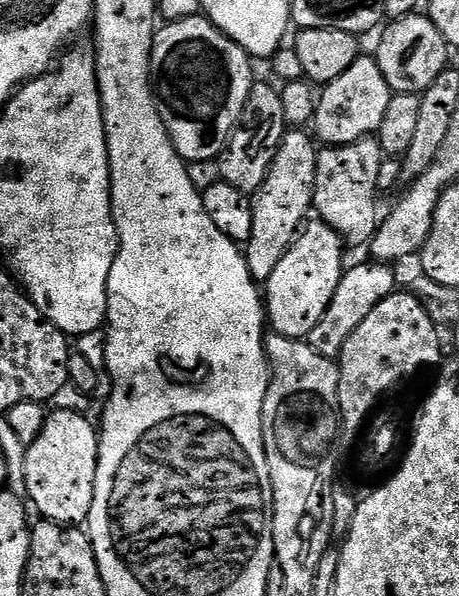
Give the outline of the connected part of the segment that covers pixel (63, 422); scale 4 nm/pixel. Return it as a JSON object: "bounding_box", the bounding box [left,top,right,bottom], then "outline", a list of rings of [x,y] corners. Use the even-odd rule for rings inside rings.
{"bounding_box":[23,409,101,527],"outline":[[[55,409],[48,416],[41,435],[32,445],[26,446],[23,457],[23,481],[27,484],[26,496],[40,518],[56,521],[58,525],[79,527],[86,522],[93,507],[95,480],[101,437],[91,426],[90,416],[74,409]]]}

